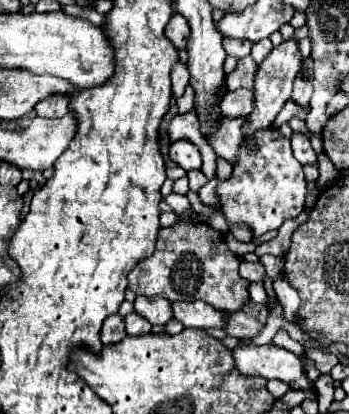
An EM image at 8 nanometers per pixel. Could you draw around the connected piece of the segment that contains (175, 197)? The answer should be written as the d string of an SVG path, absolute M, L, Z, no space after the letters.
M173 192L165 197L165 201L177 215L182 214L185 210L190 208L190 203L186 196Z

